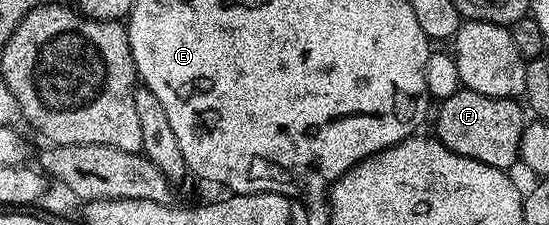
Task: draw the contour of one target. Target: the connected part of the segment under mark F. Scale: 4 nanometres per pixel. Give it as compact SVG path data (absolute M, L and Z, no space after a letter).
M460 90L453 93L448 100L442 101L438 107L433 132L449 150L465 158L485 162L485 166L504 170L511 170L515 163L520 163L525 108L518 99Z

